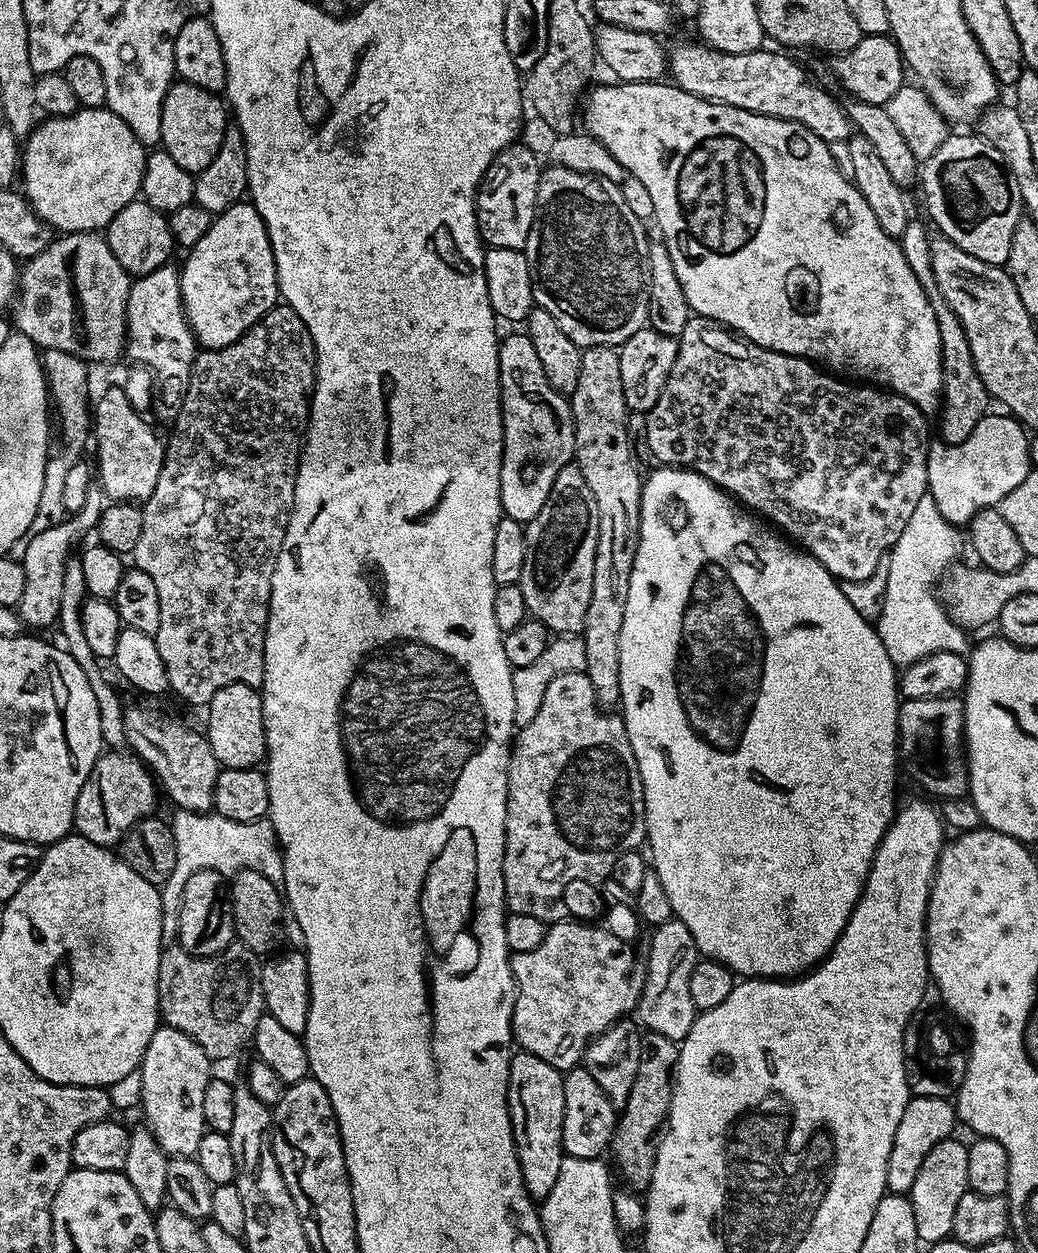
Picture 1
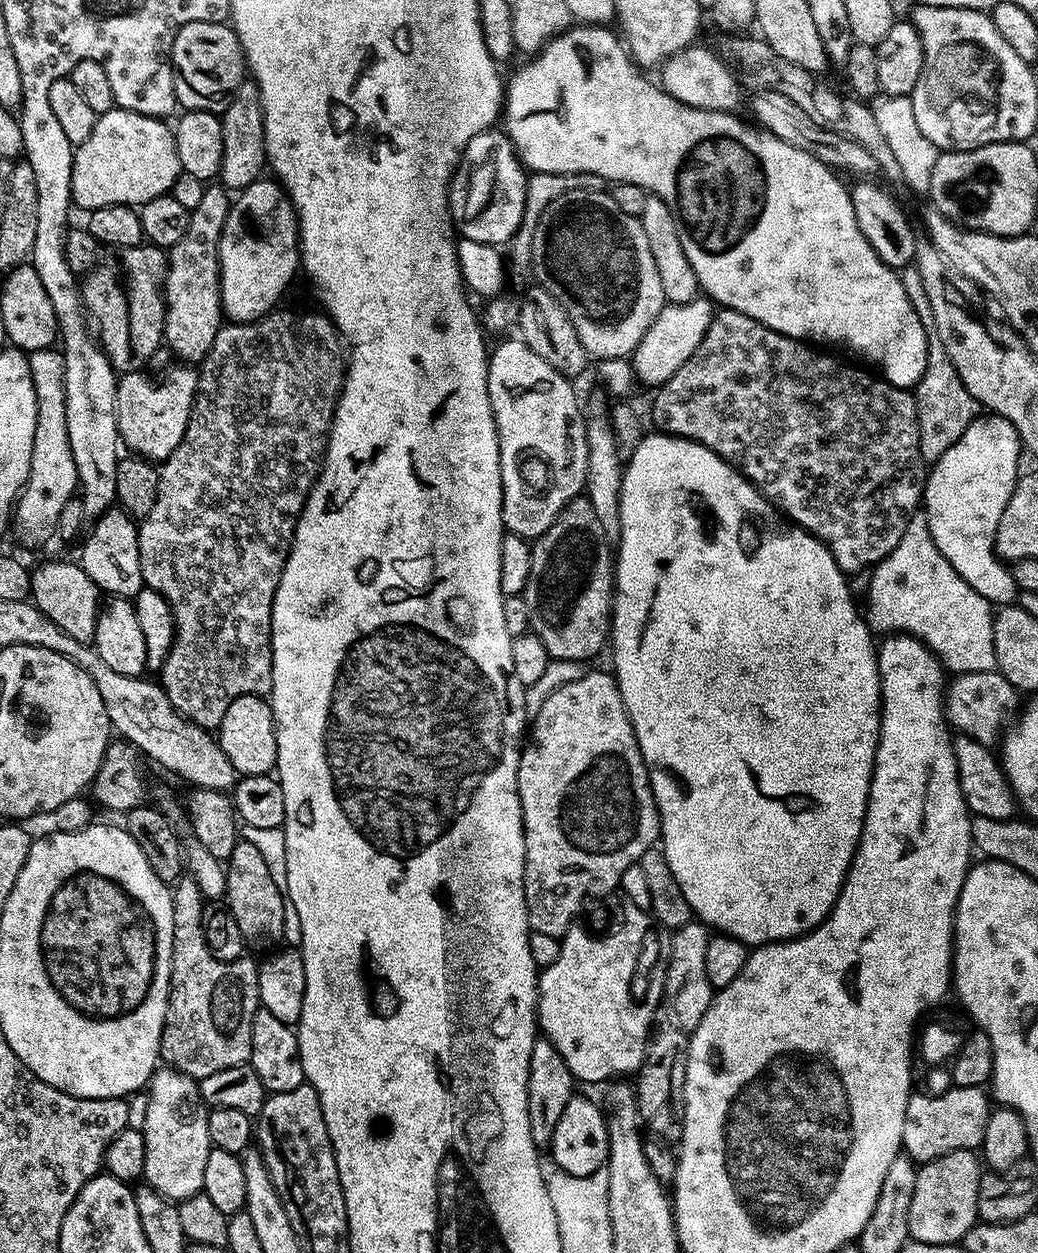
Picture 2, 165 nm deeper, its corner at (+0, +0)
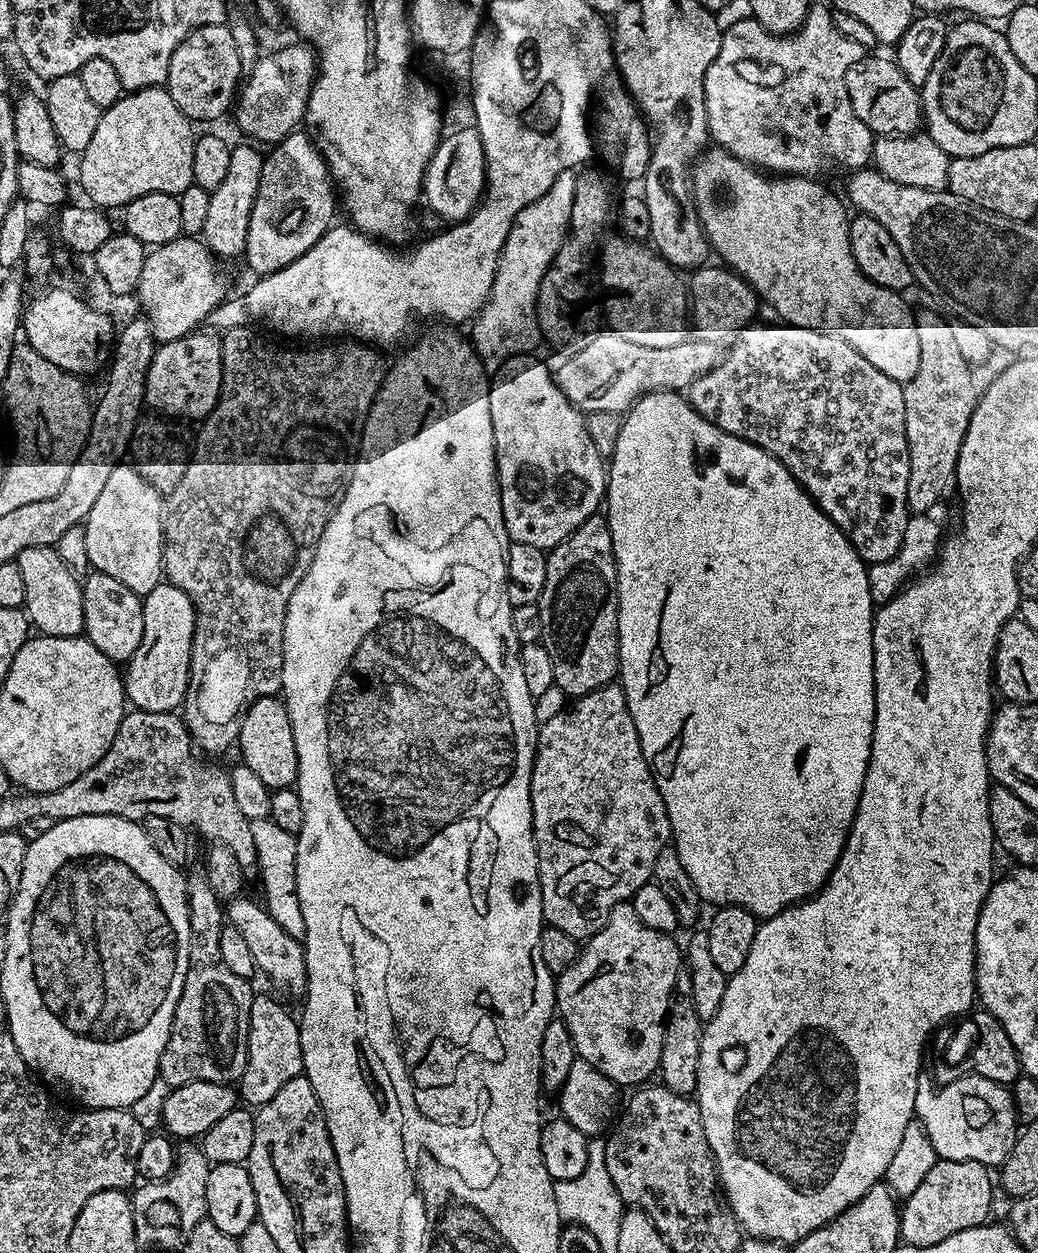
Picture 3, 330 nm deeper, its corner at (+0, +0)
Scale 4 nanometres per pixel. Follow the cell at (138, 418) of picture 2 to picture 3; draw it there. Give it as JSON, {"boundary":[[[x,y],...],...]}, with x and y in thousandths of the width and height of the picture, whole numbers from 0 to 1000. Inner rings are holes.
{"boundary":[[[190,263],[183,268],[154,275],[141,298],[140,323],[158,334],[182,332],[192,336],[202,331],[210,321],[214,308],[212,272],[213,269],[203,264]]]}

